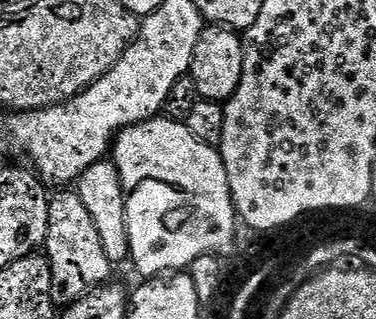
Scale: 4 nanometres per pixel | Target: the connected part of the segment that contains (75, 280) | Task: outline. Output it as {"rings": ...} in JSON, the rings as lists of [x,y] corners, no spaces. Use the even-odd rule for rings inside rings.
{"rings":[[[59,190],[54,193],[49,210],[49,230],[47,231],[47,243],[45,255],[51,263],[51,294],[52,297],[71,296],[78,298],[84,293],[106,285],[112,279],[113,265],[105,252],[101,234],[89,210],[85,208],[85,202],[81,202],[78,191]]]}

